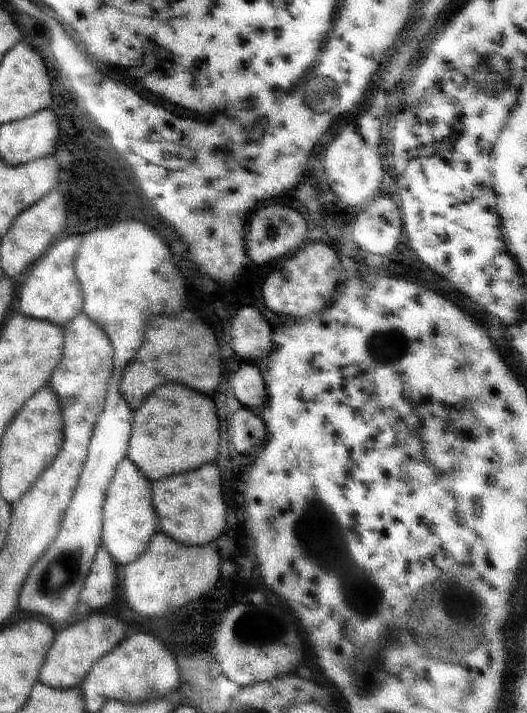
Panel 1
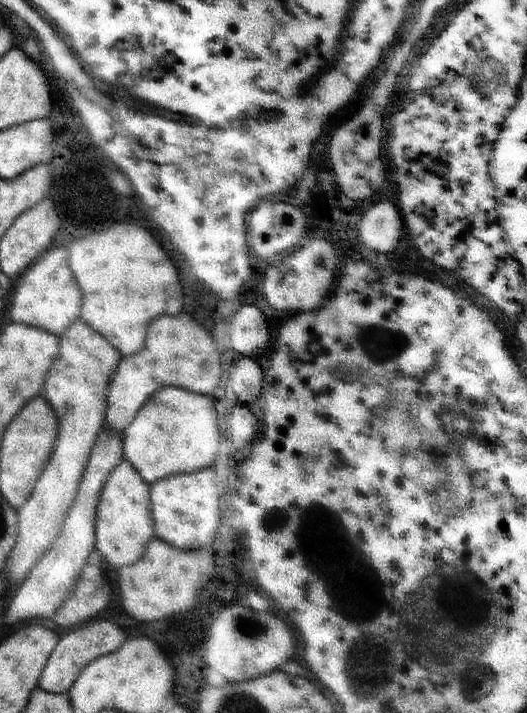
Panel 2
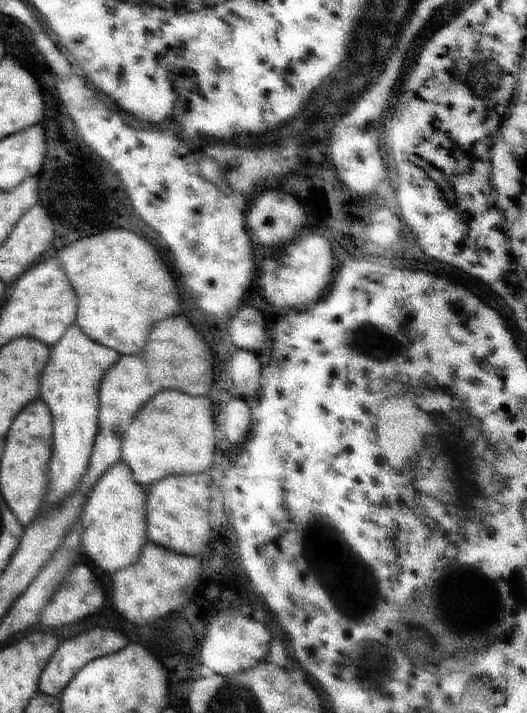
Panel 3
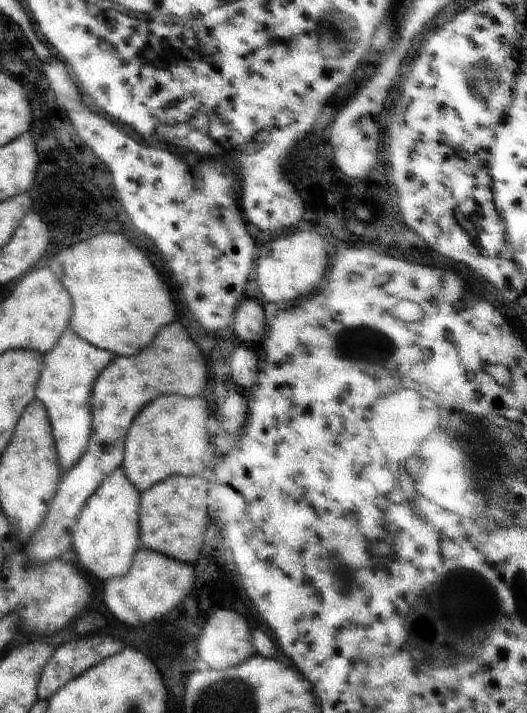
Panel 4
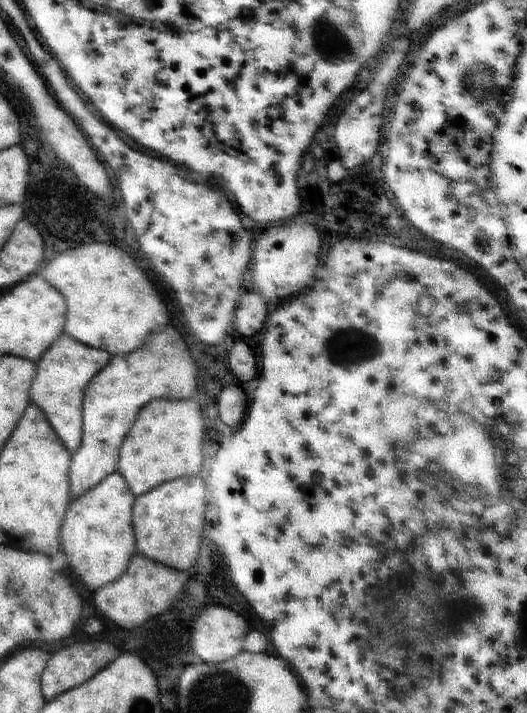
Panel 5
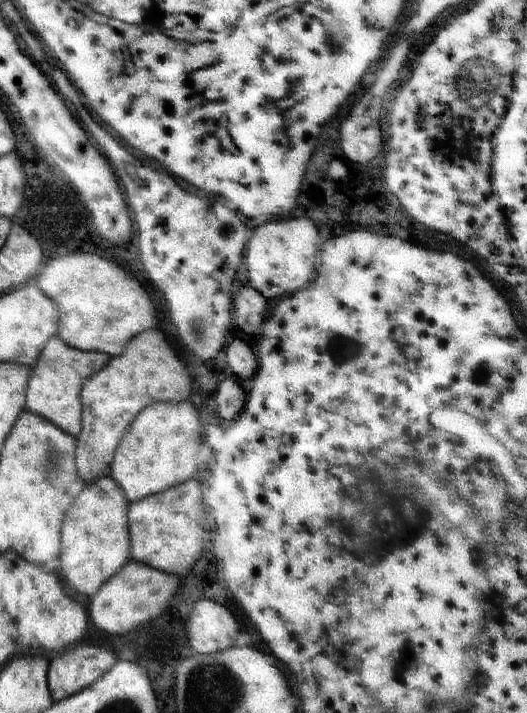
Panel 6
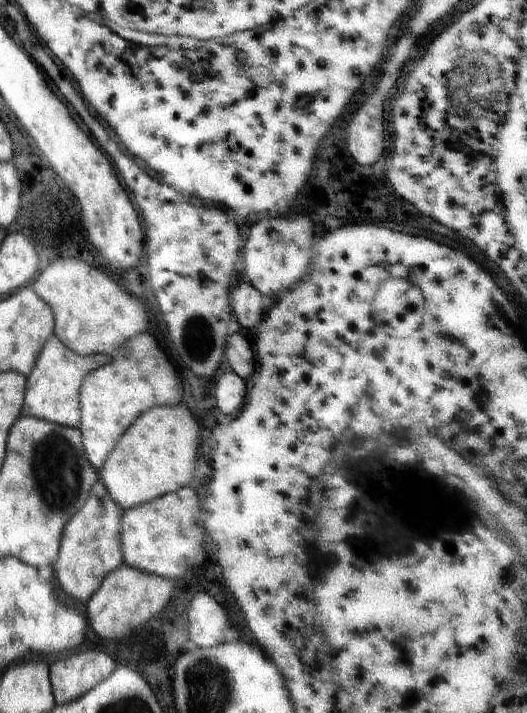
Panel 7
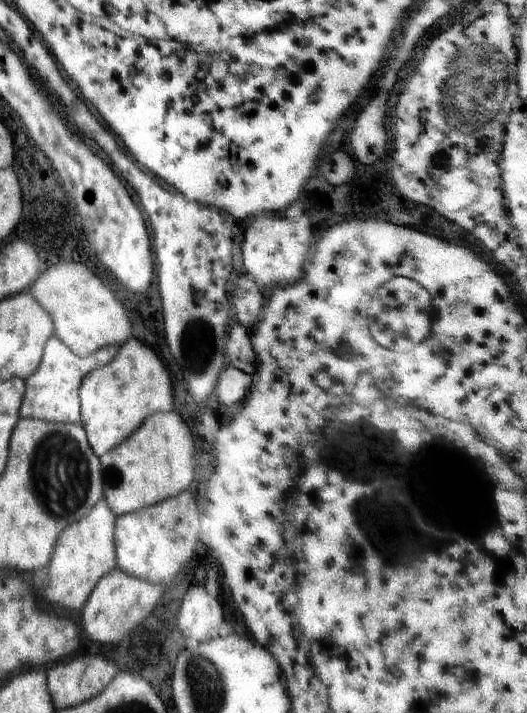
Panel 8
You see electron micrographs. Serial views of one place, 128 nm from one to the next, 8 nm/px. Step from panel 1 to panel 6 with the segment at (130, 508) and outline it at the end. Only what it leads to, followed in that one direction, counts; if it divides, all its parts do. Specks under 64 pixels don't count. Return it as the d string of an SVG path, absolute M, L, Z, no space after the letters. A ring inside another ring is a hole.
M112 477L88 482L75 498L62 523L58 574L72 590L92 598L100 587L132 560L129 533L129 500Z

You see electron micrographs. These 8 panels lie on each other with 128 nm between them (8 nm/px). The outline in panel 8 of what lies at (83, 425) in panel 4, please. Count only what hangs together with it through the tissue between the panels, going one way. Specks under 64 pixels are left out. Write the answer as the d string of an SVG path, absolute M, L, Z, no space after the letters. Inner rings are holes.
M56 335L46 341L42 362L34 375L27 379L27 392L20 416L51 423L80 423L79 388L83 378L94 368L104 366L119 351L119 344L106 345L85 357L76 356Z

